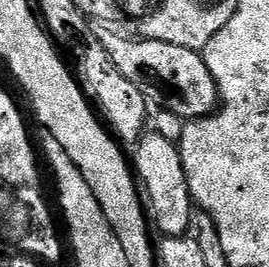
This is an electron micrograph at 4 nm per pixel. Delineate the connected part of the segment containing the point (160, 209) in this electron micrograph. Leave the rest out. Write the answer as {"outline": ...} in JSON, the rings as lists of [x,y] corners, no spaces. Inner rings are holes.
{"outline":[[[148,133],[140,140],[135,151],[134,171],[142,184],[142,191],[150,208],[150,219],[155,230],[157,227],[161,231],[159,234],[164,237],[185,234],[189,230],[190,211],[194,204],[192,195],[188,191],[188,178],[182,165],[179,146],[166,141],[166,137]]]}

